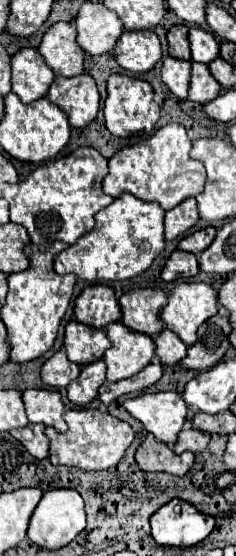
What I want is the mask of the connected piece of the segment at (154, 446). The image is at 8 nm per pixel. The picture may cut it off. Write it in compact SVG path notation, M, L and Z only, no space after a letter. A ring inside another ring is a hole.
M147 435L145 441L137 447L137 465L143 471L165 471L171 475L185 475L193 467L193 453L175 455L165 443L157 441L153 435Z

